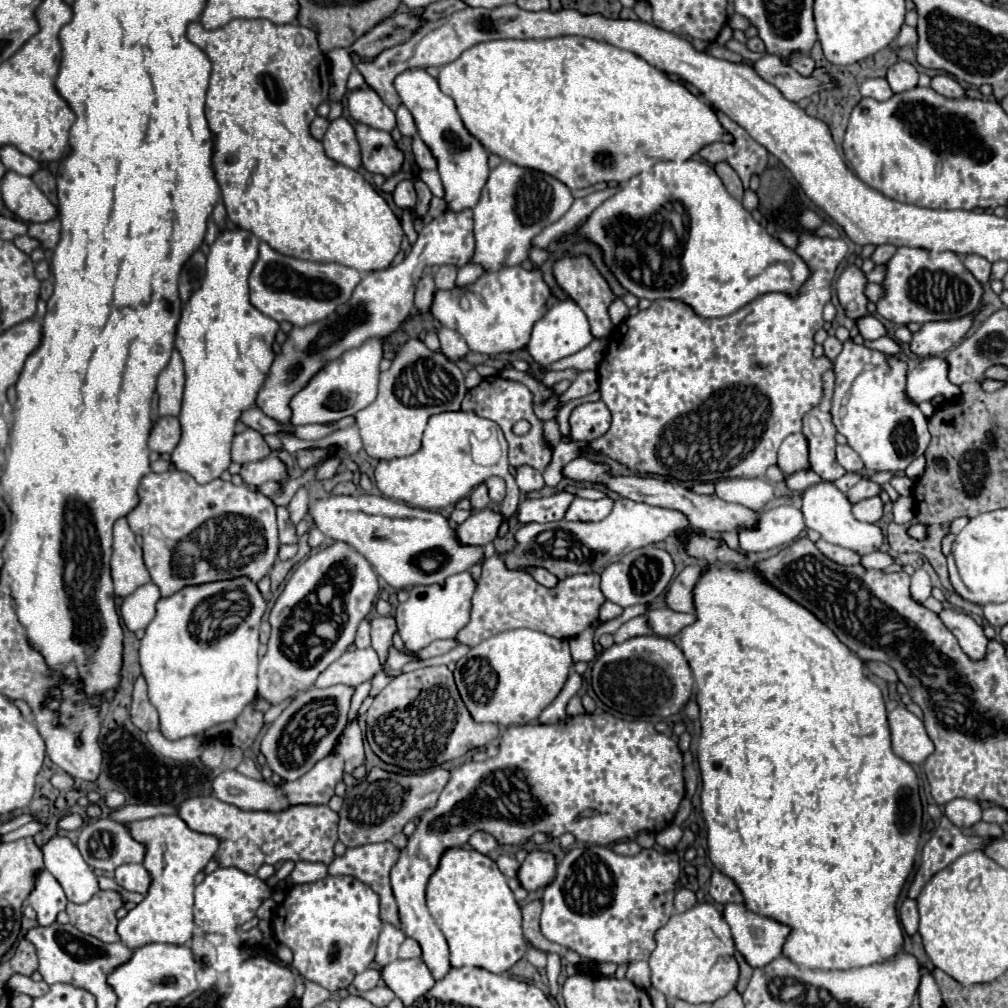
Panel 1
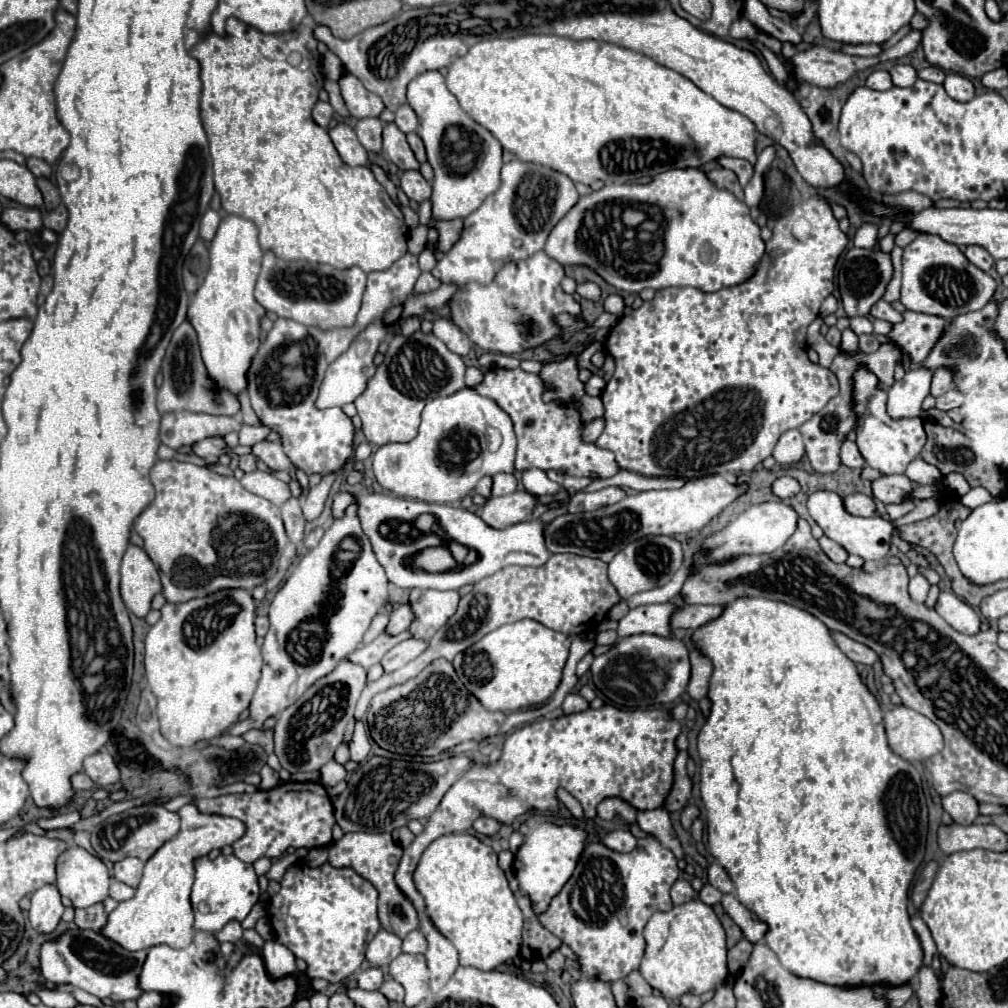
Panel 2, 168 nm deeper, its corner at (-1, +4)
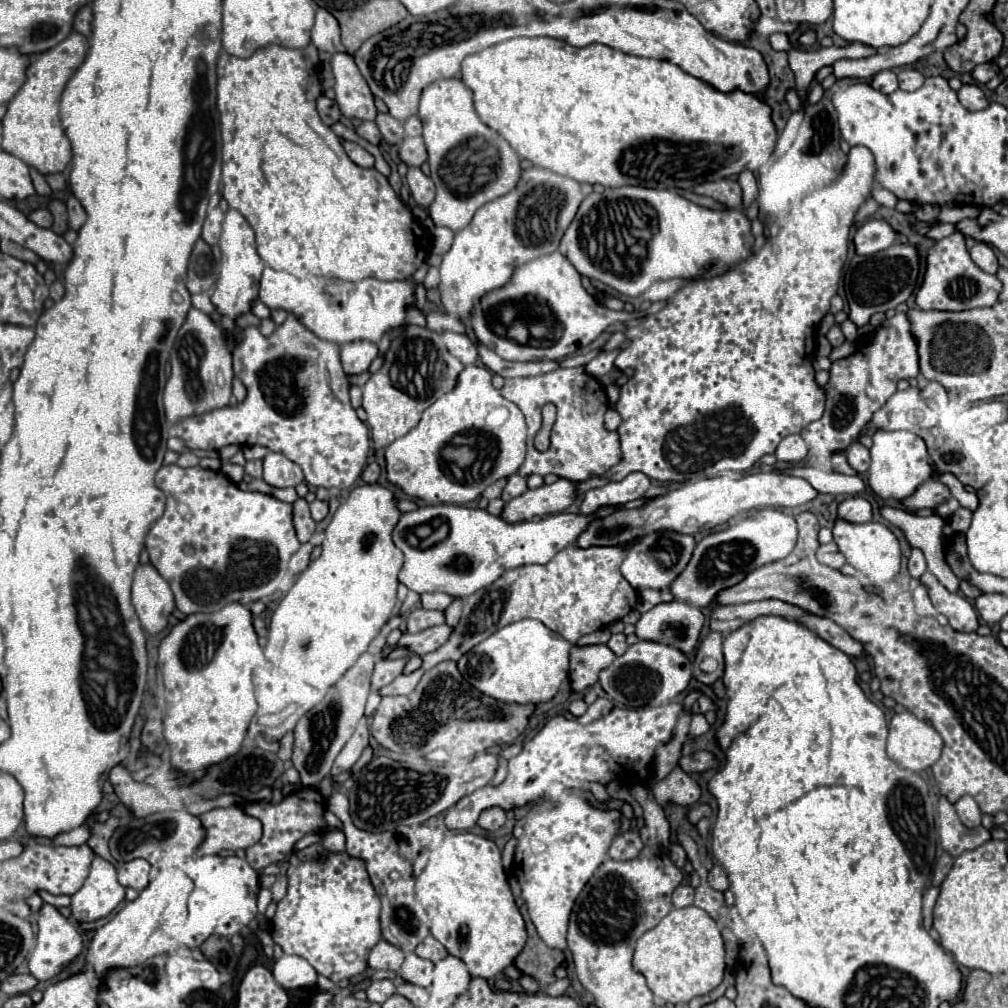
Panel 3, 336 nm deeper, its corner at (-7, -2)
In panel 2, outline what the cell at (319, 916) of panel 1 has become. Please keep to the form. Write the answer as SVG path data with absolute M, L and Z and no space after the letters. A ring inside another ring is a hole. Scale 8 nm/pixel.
M305 862L291 864L281 880L281 890L269 898L267 910L275 940L307 962L309 978L325 978L329 982L339 982L359 970L365 960L367 942L373 940L381 928L377 920L377 890L373 884L359 876L353 868L333 868L329 862L317 868L311 868Z

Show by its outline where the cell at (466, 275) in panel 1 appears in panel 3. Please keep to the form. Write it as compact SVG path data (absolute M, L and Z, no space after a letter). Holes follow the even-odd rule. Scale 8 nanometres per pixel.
M349 342L347 346L341 346L341 364L343 364L343 372L347 376L357 376L369 370L373 358L377 356L377 344L355 344Z

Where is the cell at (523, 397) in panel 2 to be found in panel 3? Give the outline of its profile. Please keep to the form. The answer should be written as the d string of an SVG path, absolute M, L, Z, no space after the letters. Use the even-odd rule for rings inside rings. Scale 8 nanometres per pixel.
M583 366L579 368L557 368L553 372L531 376L531 378L507 378L501 396L517 404L527 420L527 456L519 468L519 474L527 478L529 474L557 474L571 482L583 482L593 476L603 476L621 460L619 436L605 430L603 414L609 408L605 388L591 378ZM553 402L557 406L557 420L551 430L551 446L547 452L537 452L533 448L533 436L541 428L541 408Z

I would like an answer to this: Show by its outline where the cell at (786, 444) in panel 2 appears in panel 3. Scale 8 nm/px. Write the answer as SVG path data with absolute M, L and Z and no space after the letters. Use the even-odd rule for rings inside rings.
M791 434L781 440L781 444L775 450L775 456L781 462L801 462L807 456L807 444L801 438L801 434Z

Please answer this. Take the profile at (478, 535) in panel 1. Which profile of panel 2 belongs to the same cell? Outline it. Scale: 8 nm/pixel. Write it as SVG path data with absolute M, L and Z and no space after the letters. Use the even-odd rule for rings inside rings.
M515 490L499 498L489 498L479 510L479 516L493 528L507 528L511 524L529 520L535 506L537 496L529 494L527 490Z

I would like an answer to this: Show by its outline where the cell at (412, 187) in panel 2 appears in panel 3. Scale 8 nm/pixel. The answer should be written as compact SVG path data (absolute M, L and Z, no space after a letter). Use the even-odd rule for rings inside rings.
M411 166L411 168L407 170L407 184L409 184L409 190L411 190L413 200L415 200L419 206L427 208L427 206L433 202L433 198L435 198L435 184L433 184L431 178L425 176L419 168Z

